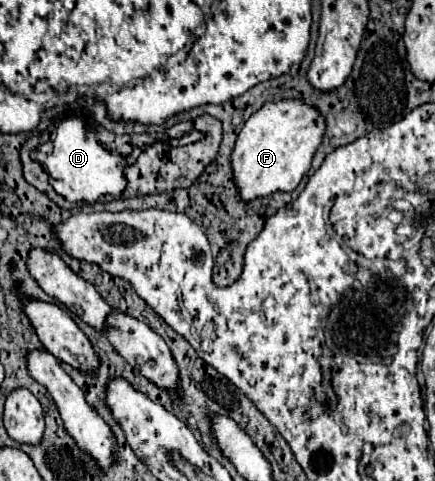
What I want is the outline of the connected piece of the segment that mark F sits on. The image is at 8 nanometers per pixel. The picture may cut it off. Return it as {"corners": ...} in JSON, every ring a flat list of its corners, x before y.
{"corners":[[301,98,265,102,241,128,231,154,235,184,241,200,269,196,273,192,293,192,311,168,315,150,325,134,323,114]]}

